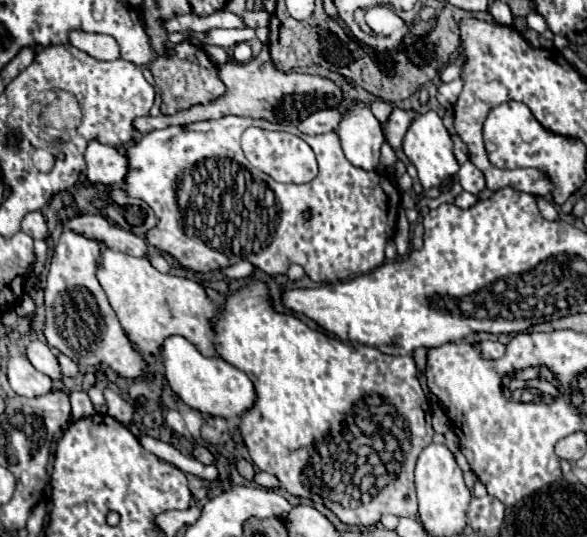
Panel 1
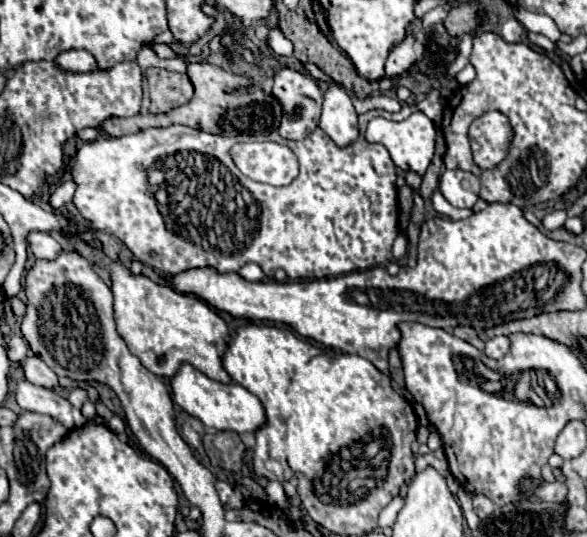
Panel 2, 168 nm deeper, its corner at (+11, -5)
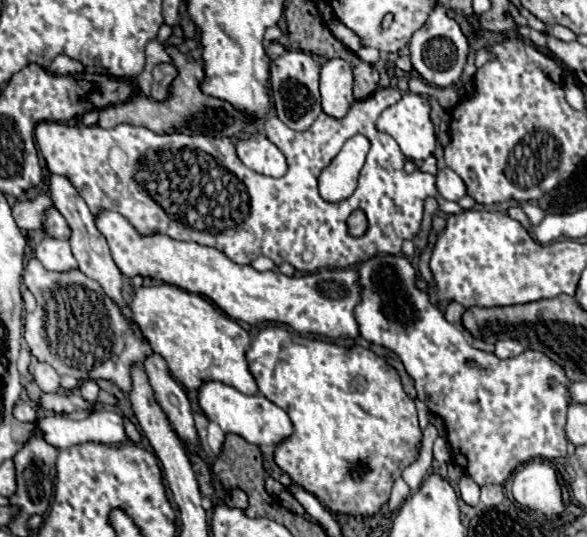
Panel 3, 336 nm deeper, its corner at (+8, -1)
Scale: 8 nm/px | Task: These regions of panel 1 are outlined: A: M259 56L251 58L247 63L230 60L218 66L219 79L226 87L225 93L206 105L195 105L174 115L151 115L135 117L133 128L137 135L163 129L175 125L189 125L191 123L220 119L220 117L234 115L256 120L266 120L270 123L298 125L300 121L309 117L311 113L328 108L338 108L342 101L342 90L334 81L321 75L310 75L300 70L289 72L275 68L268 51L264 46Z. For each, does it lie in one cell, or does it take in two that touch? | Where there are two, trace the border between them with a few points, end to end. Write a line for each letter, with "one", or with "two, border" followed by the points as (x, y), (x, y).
A: one

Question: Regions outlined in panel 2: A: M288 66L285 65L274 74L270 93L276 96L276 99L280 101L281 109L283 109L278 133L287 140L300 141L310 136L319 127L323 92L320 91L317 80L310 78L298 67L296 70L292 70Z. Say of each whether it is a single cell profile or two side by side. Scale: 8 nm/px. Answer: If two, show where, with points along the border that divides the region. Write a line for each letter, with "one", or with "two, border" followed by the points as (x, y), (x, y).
A: one

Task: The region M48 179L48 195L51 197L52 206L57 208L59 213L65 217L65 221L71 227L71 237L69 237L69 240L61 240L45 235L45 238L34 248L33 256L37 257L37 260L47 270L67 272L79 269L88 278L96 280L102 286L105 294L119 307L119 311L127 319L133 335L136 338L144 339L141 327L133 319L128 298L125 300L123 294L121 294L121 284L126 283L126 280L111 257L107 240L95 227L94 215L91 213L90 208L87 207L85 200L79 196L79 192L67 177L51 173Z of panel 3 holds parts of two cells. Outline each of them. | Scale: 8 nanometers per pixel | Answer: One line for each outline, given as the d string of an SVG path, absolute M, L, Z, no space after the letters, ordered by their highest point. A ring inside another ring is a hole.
M51 173L48 179L48 195L51 197L52 206L59 210L59 213L65 217L65 221L67 221L71 227L71 237L69 237L68 242L73 256L78 260L78 269L81 270L85 276L96 280L96 282L102 286L105 294L113 300L119 307L119 311L121 311L125 319L127 319L133 335L135 335L136 338L144 339L141 327L139 327L135 319L133 319L128 298L125 300L123 294L121 294L121 284L123 284L123 282L126 283L126 280L111 257L107 240L104 239L103 234L95 227L94 215L91 213L90 208L87 207L85 200L79 196L79 192L77 192L67 177Z
M45 238L34 248L34 257L47 270L67 272L78 269L78 260L73 256L68 240Z

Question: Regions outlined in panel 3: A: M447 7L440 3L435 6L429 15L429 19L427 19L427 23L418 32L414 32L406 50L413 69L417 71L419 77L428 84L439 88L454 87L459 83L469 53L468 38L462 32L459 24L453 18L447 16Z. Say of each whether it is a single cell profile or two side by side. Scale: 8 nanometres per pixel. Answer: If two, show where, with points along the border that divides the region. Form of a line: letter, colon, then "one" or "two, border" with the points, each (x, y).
A: one

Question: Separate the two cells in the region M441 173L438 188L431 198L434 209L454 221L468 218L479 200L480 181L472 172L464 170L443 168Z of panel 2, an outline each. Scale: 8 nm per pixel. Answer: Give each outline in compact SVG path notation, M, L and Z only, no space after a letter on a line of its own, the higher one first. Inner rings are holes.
M443 168L441 173L437 190L442 192L444 198L456 208L473 208L480 193L480 181L476 176L459 169Z
M435 190L431 198L433 202L434 209L437 210L439 215L444 215L444 217L451 218L451 220L457 221L468 218L473 214L473 210L468 208L456 208L444 198L440 190Z

